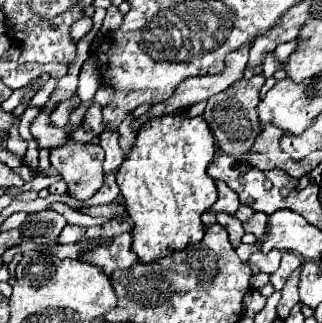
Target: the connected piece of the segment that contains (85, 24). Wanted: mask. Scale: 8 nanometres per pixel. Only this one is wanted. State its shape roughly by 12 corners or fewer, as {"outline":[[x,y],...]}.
{"outline":[[81,17],[71,27],[73,41],[89,33],[87,17]]}

